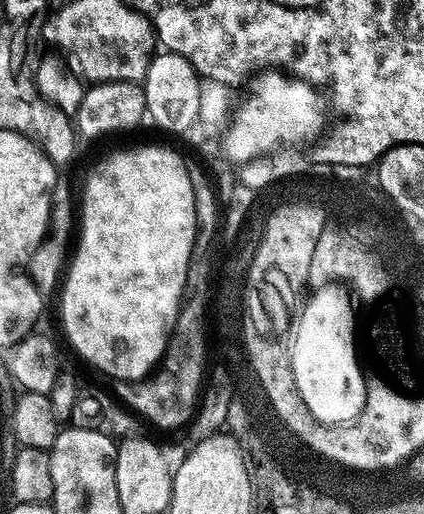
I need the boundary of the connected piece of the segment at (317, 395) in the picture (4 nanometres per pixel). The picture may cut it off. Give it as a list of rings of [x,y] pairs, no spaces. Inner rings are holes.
[[[329,287],[315,290],[304,305],[306,308],[299,315],[297,312],[288,339],[296,389],[320,422],[353,424],[365,409],[368,388],[367,376],[362,376],[362,363],[356,354],[355,304],[345,288]]]

